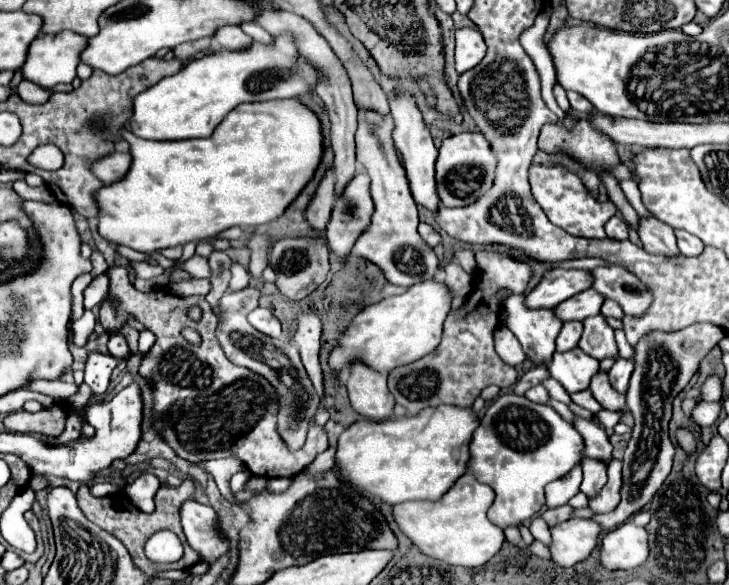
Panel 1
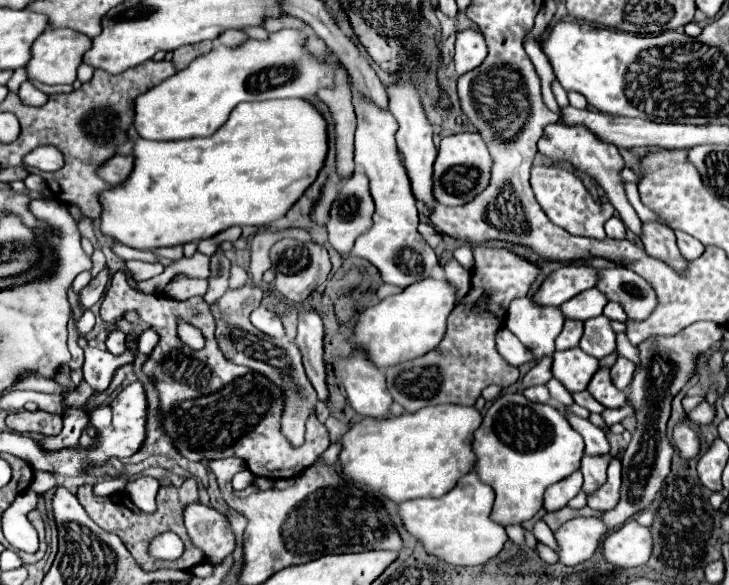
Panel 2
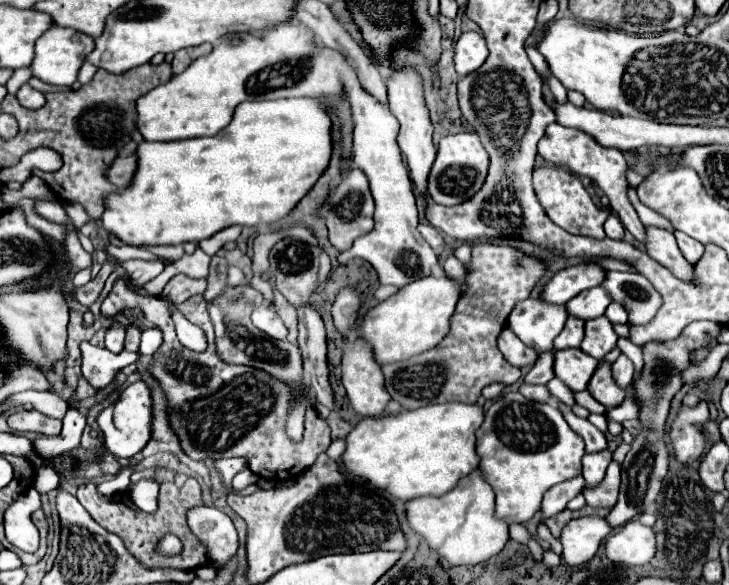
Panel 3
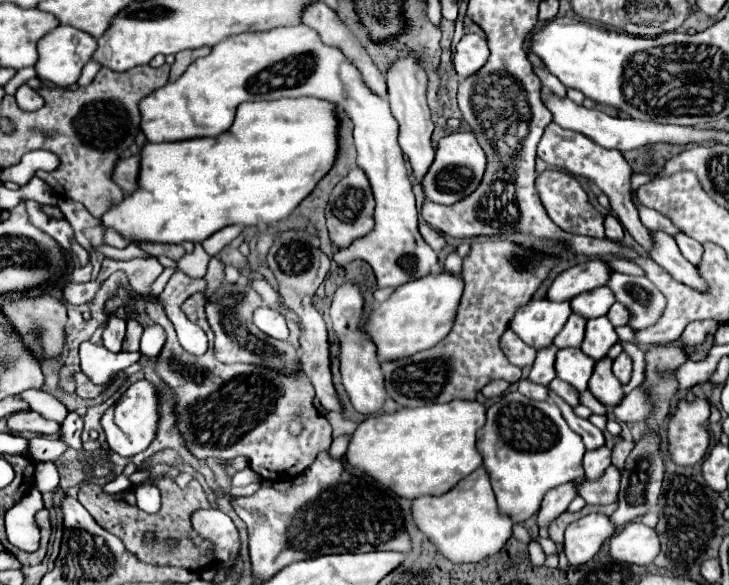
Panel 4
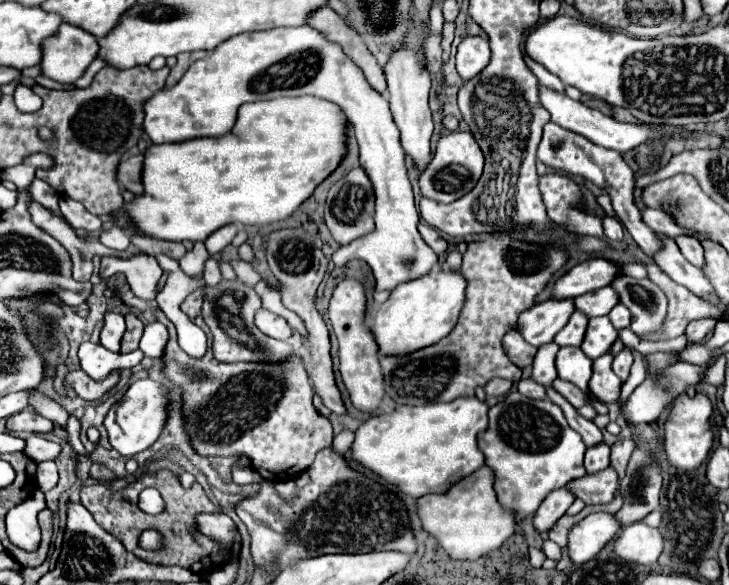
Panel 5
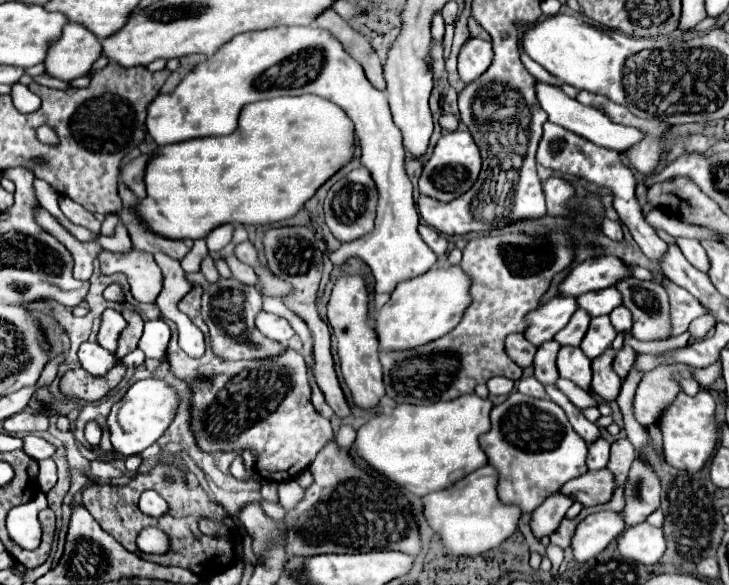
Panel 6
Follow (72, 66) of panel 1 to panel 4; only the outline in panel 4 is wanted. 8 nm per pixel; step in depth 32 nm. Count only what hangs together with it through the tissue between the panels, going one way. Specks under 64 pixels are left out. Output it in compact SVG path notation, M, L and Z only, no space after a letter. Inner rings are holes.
M62 24L56 30L52 30L48 36L44 36L44 40L40 40L38 52L40 52L40 58L36 62L38 78L50 80L58 86L72 86L80 78L82 68L92 60L92 54L96 52L96 38L78 28Z

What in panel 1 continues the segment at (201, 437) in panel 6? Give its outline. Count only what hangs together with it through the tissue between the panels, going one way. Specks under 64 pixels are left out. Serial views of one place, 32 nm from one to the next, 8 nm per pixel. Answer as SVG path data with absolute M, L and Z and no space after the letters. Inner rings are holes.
M108 268L108 278L110 278L110 300L104 300L100 306L100 322L106 330L118 330L130 314L134 314L148 330L156 334L156 344L152 350L144 356L140 374L148 378L154 386L154 426L162 434L162 438L176 450L180 458L186 458L190 462L202 462L210 458L226 458L234 456L240 458L248 470L254 476L266 476L266 478L292 478L300 474L306 466L312 464L312 460L328 448L328 436L322 426L318 426L314 420L310 422L306 444L300 450L288 450L286 442L278 434L278 392L272 388L272 384L262 378L260 374L234 366L222 352L214 330L218 324L218 318L214 316L210 304L204 300L204 296L188 296L188 298L176 298L168 294L166 290L154 290L154 292L140 292L128 282L128 272L126 268ZM188 306L200 306L202 318L192 322L186 316ZM182 328L194 328L202 336L202 346L190 346L182 338Z

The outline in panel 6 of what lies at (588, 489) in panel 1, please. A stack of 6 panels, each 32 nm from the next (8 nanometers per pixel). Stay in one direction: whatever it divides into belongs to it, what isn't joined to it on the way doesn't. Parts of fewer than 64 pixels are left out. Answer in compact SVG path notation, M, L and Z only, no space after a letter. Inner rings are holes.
M604 438L594 440L588 446L588 470L600 470L608 464L608 456L610 456L610 442L606 442Z

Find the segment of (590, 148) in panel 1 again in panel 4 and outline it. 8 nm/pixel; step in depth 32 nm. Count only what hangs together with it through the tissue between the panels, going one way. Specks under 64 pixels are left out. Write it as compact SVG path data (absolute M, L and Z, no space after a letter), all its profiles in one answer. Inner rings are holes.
M551 122L544 130L544 136L538 144L538 158L542 158L546 164L566 170L568 174L574 176L584 176L590 182L594 182L608 198L610 198L610 206L616 214L616 218L622 222L622 226L632 234L632 238L646 250L652 250L652 234L650 230L640 222L638 218L638 210L632 202L632 184L630 184L630 176L632 176L632 168L630 164L624 160L624 156L616 150L606 150L600 148L598 144L590 142L588 138L580 136L578 132L572 130L562 130L555 122Z

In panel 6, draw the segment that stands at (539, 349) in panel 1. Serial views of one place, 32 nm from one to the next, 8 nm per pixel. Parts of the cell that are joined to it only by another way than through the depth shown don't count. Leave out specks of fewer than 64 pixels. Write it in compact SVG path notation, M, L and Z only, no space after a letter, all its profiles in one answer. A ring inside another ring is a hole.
M556 296L548 304L540 306L536 312L528 314L530 328L524 332L532 344L540 346L542 342L548 342L560 332L572 318L572 314L578 310L574 296Z

